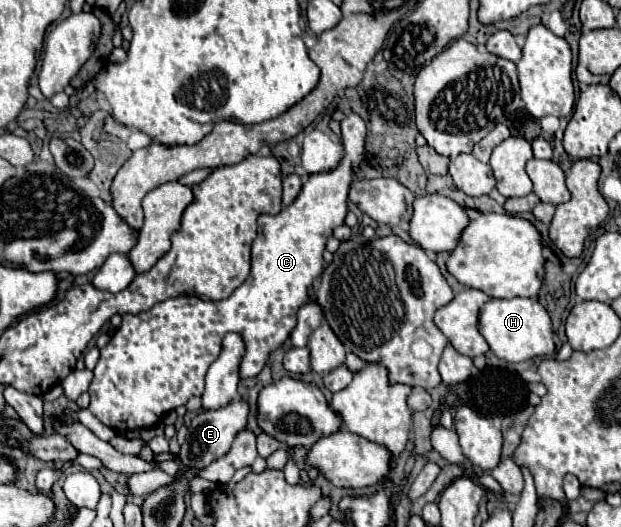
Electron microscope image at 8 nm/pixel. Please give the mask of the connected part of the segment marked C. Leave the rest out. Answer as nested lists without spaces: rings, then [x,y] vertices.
[[[346,113],[342,119],[342,143],[346,149],[344,159],[334,171],[310,175],[302,185],[296,201],[288,205],[278,215],[260,215],[258,217],[258,237],[252,243],[252,259],[250,259],[250,275],[246,281],[222,301],[202,301],[194,295],[178,295],[170,297],[148,311],[138,315],[122,315],[122,325],[112,335],[110,343],[100,349],[100,359],[94,367],[94,379],[90,383],[90,411],[108,427],[124,433],[126,429],[150,429],[162,417],[166,417],[172,409],[186,405],[192,395],[202,395],[204,391],[204,375],[212,361],[222,351],[222,339],[226,333],[240,333],[246,353],[240,361],[238,375],[242,379],[256,377],[264,369],[270,353],[278,349],[290,335],[296,325],[296,313],[302,305],[308,303],[308,289],[324,271],[322,253],[326,249],[326,239],[332,235],[332,229],[344,223],[346,217],[346,199],[348,187],[352,183],[354,167],[364,161],[364,139],[366,125],[356,113]]]

